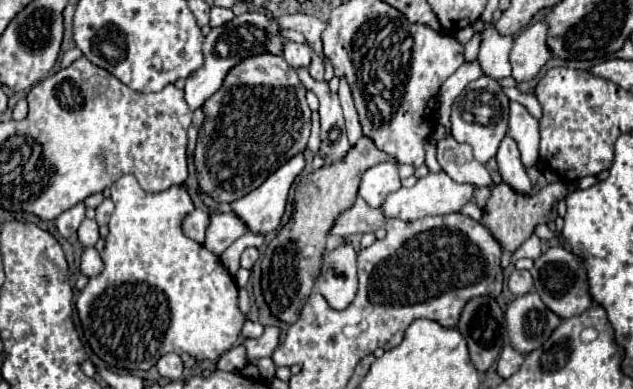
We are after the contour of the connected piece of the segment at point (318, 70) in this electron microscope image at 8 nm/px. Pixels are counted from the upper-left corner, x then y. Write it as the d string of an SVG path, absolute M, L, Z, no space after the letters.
M314 55L314 57L312 57L312 63L310 63L308 71L310 71L310 75L312 75L316 81L324 81L324 65L322 65L320 55Z

